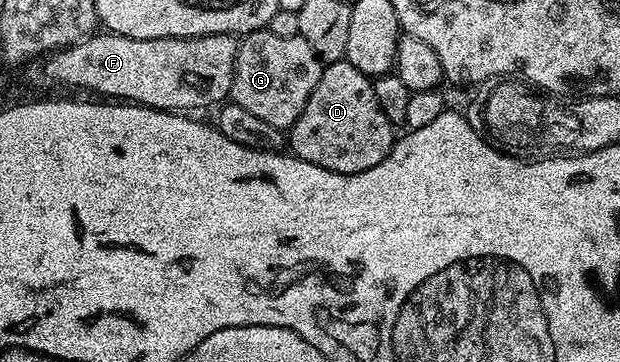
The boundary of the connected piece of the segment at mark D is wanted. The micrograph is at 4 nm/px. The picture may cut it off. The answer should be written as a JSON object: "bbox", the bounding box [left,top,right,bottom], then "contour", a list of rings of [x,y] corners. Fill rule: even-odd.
{"bbox":[286,59,394,173],"contour":[[[341,59],[327,62],[321,68],[318,87],[306,99],[306,107],[292,125],[286,141],[291,156],[306,163],[314,163],[331,173],[357,173],[378,167],[386,159],[394,140],[392,131],[394,125],[379,106],[373,78]]]}

